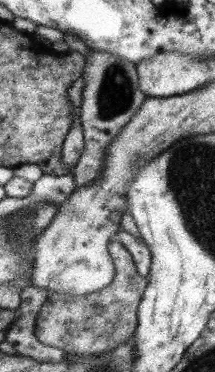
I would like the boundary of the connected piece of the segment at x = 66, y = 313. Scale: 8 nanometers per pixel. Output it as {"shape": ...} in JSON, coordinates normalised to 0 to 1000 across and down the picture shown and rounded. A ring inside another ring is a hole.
{"shape":[[[530,640],[507,651],[502,677],[535,739],[498,772],[405,796],[228,788],[158,874],[158,898],[181,922],[279,938],[302,952],[460,954],[609,917],[637,874],[633,833],[688,753],[633,731],[605,680]],[[433,828],[470,828],[470,836],[447,841]]]}

